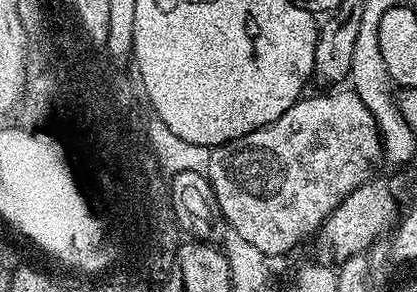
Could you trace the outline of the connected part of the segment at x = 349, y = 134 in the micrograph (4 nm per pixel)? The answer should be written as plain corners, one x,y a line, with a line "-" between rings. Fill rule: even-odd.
341,89
345,90
338,94
302,97
279,120
210,149
207,177
213,185
215,200
219,200
222,216
242,243
253,245
266,256
285,254
308,234
316,235
334,208
374,177
373,165
383,158
375,116
352,89

